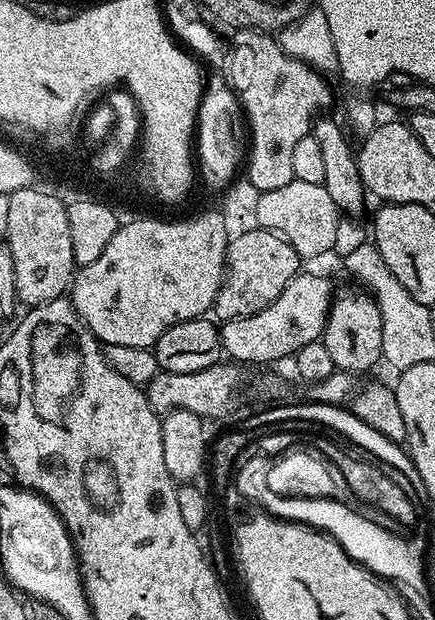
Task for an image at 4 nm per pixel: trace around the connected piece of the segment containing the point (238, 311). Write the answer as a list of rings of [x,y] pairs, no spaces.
[[[258,227],[241,236],[233,236],[228,243],[228,263],[224,285],[214,305],[221,321],[237,320],[266,310],[286,290],[286,286],[301,271],[302,259],[294,246],[276,232]]]

